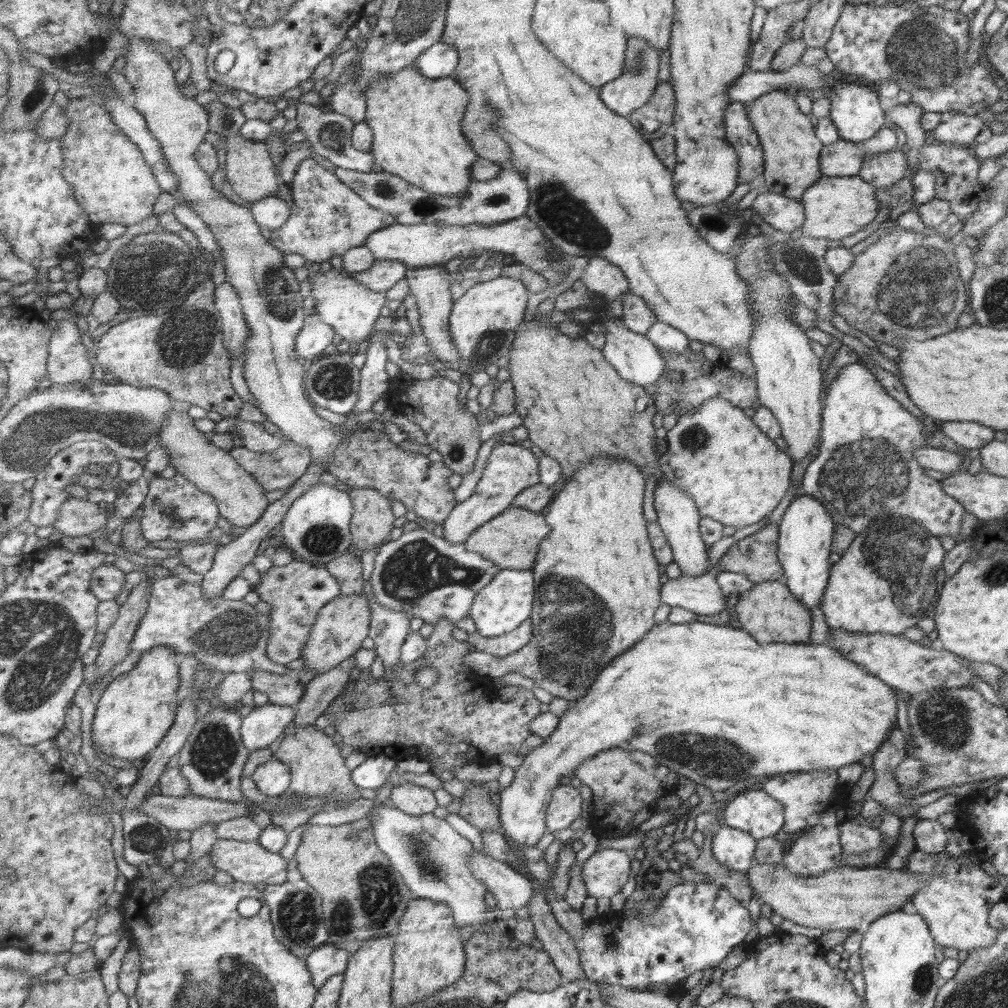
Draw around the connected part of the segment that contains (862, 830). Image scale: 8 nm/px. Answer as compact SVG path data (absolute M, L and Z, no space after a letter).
M844 819L838 824L839 844L843 855L854 855L879 847L881 835L876 825L860 825L854 819Z

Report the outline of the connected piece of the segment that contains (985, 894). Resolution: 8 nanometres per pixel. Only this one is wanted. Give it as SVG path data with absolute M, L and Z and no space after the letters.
M915 848L903 867L916 874L930 874L927 884L911 895L909 904L915 914L923 917L934 943L969 952L984 949L994 943L996 929L987 924L987 915L992 904L1003 896L1004 882L987 875L975 865L961 865L945 852L927 854Z

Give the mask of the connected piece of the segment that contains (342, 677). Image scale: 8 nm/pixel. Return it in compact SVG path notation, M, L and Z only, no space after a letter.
M351 657L339 664L339 667L325 674L319 674L311 680L306 693L297 704L298 711L294 724L298 727L315 724L319 716L325 713L334 700L345 691L345 685L350 682L351 670L355 667L357 662Z

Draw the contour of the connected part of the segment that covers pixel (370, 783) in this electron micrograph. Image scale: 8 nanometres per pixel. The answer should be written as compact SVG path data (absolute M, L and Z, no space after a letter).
M385 755L369 757L352 771L352 779L360 788L381 788L387 778L396 778L394 770L397 761Z

